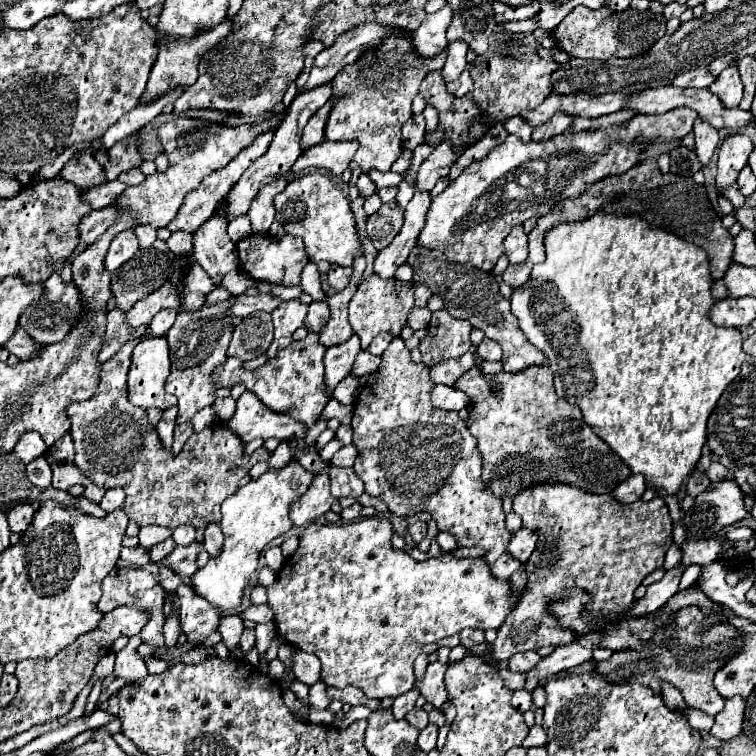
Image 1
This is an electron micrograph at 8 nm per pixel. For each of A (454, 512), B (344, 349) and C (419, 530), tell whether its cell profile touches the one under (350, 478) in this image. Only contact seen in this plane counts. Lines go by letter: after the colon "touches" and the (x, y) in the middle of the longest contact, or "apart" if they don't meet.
A: touches (358, 478)
B: apart
C: apart

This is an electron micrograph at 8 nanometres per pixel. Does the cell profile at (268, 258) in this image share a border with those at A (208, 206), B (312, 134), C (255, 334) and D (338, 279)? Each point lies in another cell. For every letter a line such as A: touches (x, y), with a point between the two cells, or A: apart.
A: apart
B: apart
C: apart
D: apart

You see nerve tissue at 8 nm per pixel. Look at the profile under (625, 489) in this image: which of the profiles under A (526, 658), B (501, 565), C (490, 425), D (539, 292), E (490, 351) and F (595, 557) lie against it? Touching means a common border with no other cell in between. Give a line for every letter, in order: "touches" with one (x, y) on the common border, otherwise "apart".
A: apart
B: apart
C: touches (621, 482)
D: touches (643, 475)
E: apart
F: touches (623, 502)

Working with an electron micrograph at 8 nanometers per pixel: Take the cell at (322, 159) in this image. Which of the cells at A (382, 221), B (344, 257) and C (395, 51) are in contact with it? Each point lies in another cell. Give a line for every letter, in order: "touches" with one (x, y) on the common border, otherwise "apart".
A: apart
B: touches (308, 170)
C: touches (347, 139)

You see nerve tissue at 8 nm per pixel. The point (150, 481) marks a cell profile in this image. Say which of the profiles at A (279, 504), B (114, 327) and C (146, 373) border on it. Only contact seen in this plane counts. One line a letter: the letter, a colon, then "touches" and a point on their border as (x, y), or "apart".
A: touches (223, 502)
B: touches (119, 350)
C: touches (127, 378)

